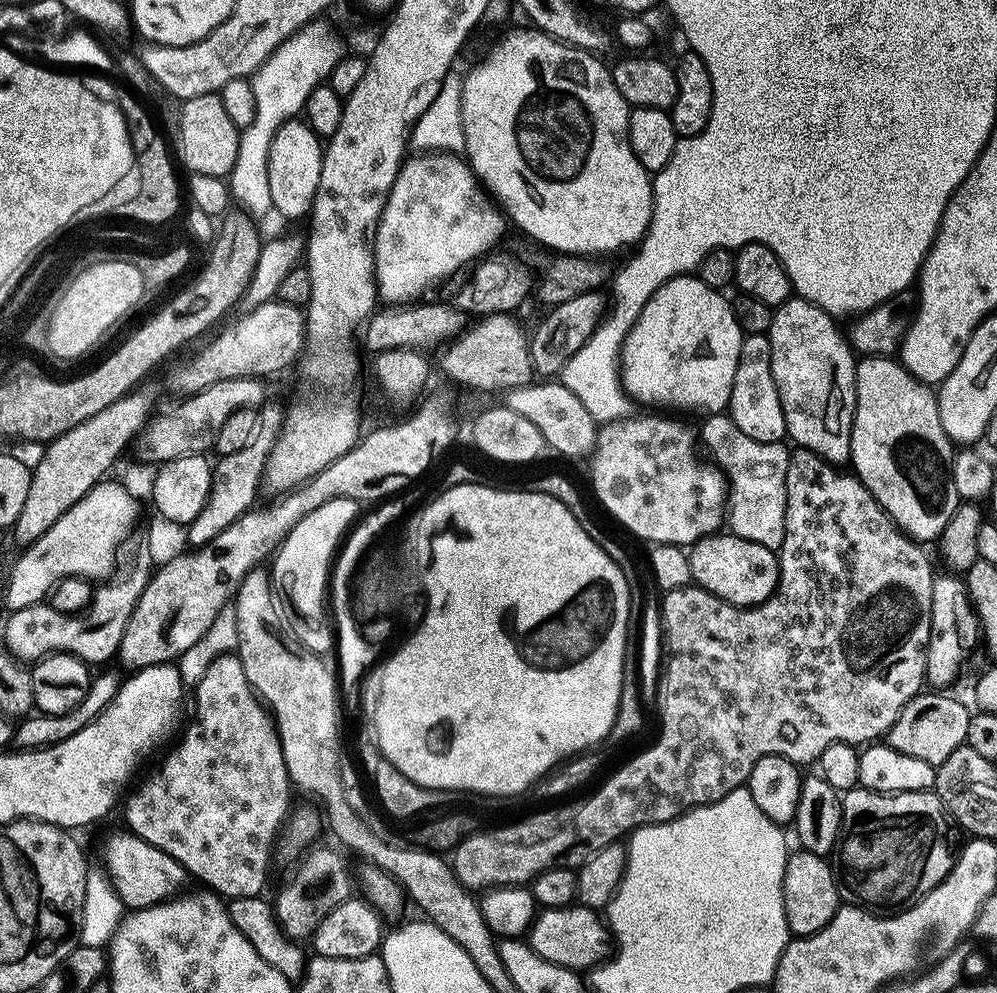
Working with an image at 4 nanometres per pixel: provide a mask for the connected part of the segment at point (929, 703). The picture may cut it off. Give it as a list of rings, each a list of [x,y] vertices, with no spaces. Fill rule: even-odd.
[[[921,694],[915,696],[902,710],[902,718],[888,732],[886,743],[889,748],[906,754],[906,758],[918,758],[930,767],[938,769],[954,754],[954,750],[965,747],[970,734],[970,722],[974,712],[960,700],[951,700],[948,694]]]

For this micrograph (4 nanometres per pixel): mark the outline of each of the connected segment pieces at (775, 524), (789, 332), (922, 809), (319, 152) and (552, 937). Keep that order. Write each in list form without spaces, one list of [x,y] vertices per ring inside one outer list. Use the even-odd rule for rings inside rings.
[[[712,414],[705,420],[708,421],[704,424],[704,432],[702,428],[703,447],[704,444],[708,447],[713,456],[709,457],[728,482],[726,524],[731,535],[779,553],[786,538],[786,474],[790,470],[792,452],[784,444],[754,442],[754,438],[746,438],[731,415]]]
[[[793,298],[773,311],[767,338],[791,443],[844,466],[852,459],[858,356],[836,324],[834,317],[818,306]]]
[[[859,787],[843,793],[842,799],[844,817],[840,843],[834,853],[834,871],[840,899],[845,905],[875,910],[880,914],[896,914],[926,899],[956,869],[958,852],[952,849],[954,824],[935,791],[883,796],[880,792]]]
[[[289,122],[282,126],[282,130],[274,138],[274,146],[270,150],[270,198],[273,209],[281,212],[288,220],[300,220],[309,215],[312,204],[318,194],[318,186],[322,182],[322,166],[326,148],[321,137],[317,136],[307,123]]]
[[[581,904],[541,911],[530,931],[530,947],[537,954],[546,958],[546,962],[571,968],[577,974],[583,973],[582,970],[594,970],[605,963],[613,953],[613,944],[611,929],[599,911]]]

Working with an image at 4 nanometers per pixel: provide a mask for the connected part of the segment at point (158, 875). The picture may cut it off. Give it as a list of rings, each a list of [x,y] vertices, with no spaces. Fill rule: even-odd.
[[[131,834],[114,836],[109,840],[104,848],[104,864],[108,867],[104,867],[108,880],[120,896],[125,909],[132,912],[141,912],[177,899],[190,883],[188,872],[178,862],[174,862],[174,858]]]

